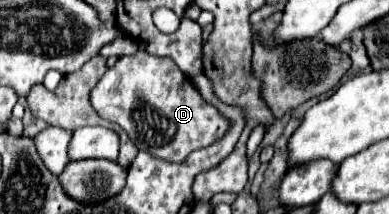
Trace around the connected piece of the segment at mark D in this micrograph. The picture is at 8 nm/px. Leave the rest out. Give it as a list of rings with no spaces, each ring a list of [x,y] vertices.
[[[143,50],[119,58],[103,74],[91,90],[91,106],[101,118],[119,124],[137,150],[167,162],[183,162],[193,150],[209,146],[227,130],[227,120],[201,98],[191,78],[171,58],[157,58]]]

